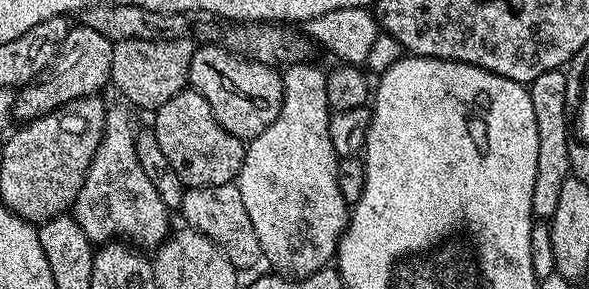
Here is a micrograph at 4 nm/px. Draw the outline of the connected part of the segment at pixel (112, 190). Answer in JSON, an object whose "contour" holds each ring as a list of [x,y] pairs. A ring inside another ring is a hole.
{"contour":[[[118,100],[118,103],[107,105],[106,123],[104,124],[104,136],[100,140],[100,148],[96,148],[96,156],[86,173],[84,184],[80,188],[80,196],[76,196],[72,207],[72,217],[80,228],[84,228],[84,236],[95,244],[105,244],[115,240],[125,239],[127,243],[138,248],[159,247],[172,230],[172,225],[166,217],[168,211],[164,200],[156,188],[152,188],[152,180],[140,168],[140,156],[136,156],[136,129],[134,130],[134,114],[125,101]]]}

